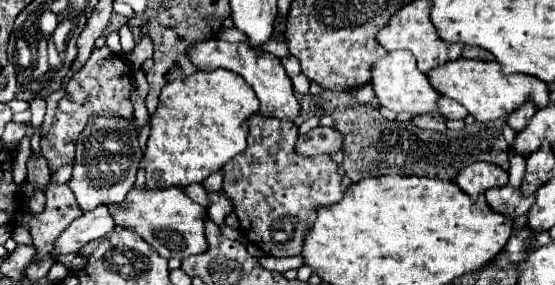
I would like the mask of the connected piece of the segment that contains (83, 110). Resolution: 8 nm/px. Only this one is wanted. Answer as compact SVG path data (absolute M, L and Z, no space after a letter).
M108 46L94 48L88 62L82 66L82 70L76 72L68 82L66 96L60 100L54 116L54 124L48 136L40 140L42 156L48 160L50 170L56 172L60 166L74 162L74 142L78 140L78 132L84 130L90 114L132 116L134 110L130 102L130 88L132 88L132 68Z

